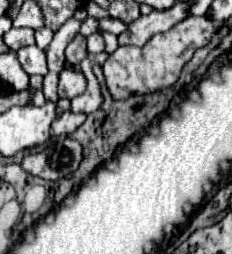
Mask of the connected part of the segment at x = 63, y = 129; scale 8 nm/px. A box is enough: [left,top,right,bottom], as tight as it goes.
[53,111,87,137]

